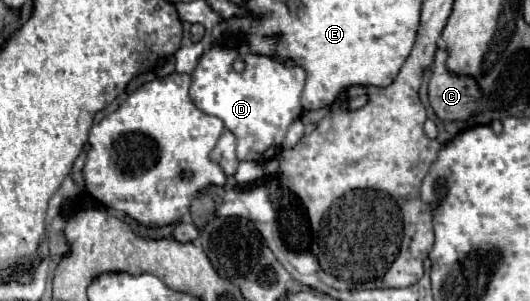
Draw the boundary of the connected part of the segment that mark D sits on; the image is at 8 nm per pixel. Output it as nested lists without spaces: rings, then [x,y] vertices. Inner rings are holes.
[[[213,44],[209,52],[199,58],[195,72],[191,74],[191,98],[197,108],[209,116],[217,116],[229,132],[237,138],[237,160],[253,160],[265,164],[275,158],[287,128],[301,118],[301,92],[305,86],[305,70],[301,66],[287,68],[281,62],[273,62],[267,56],[249,52],[247,44],[223,48]],[[243,58],[245,70],[235,72],[233,62]]]

